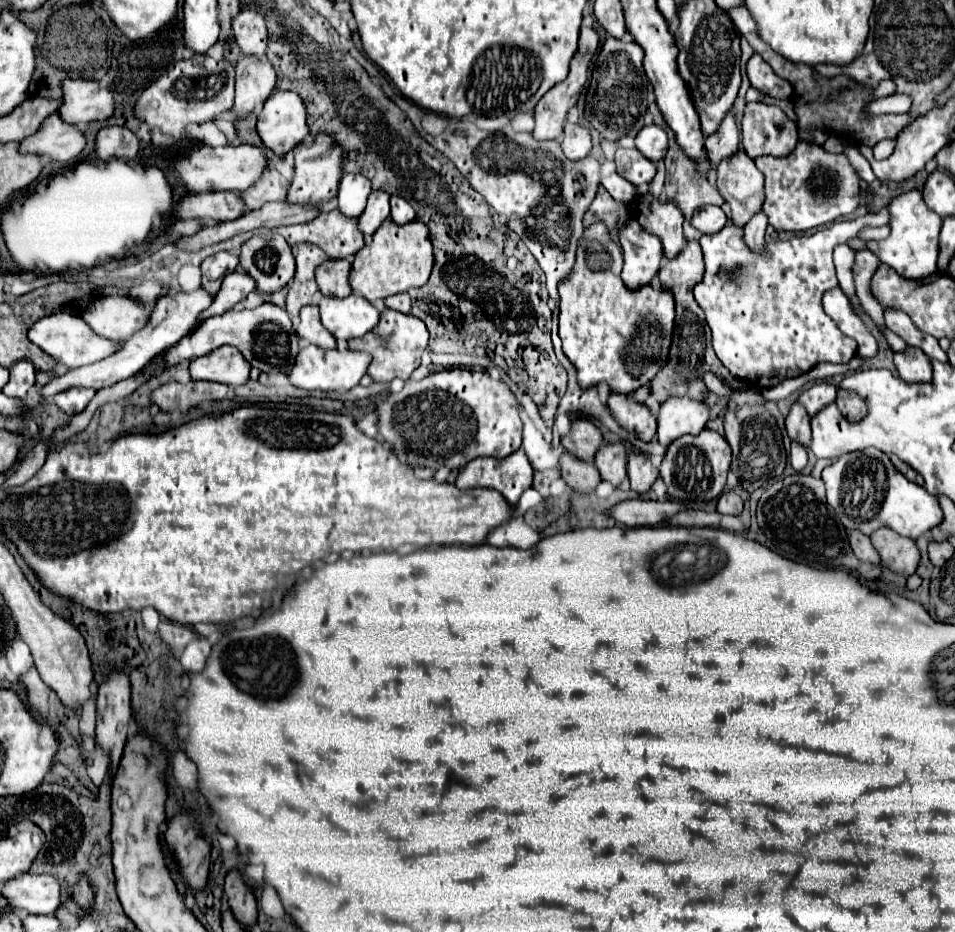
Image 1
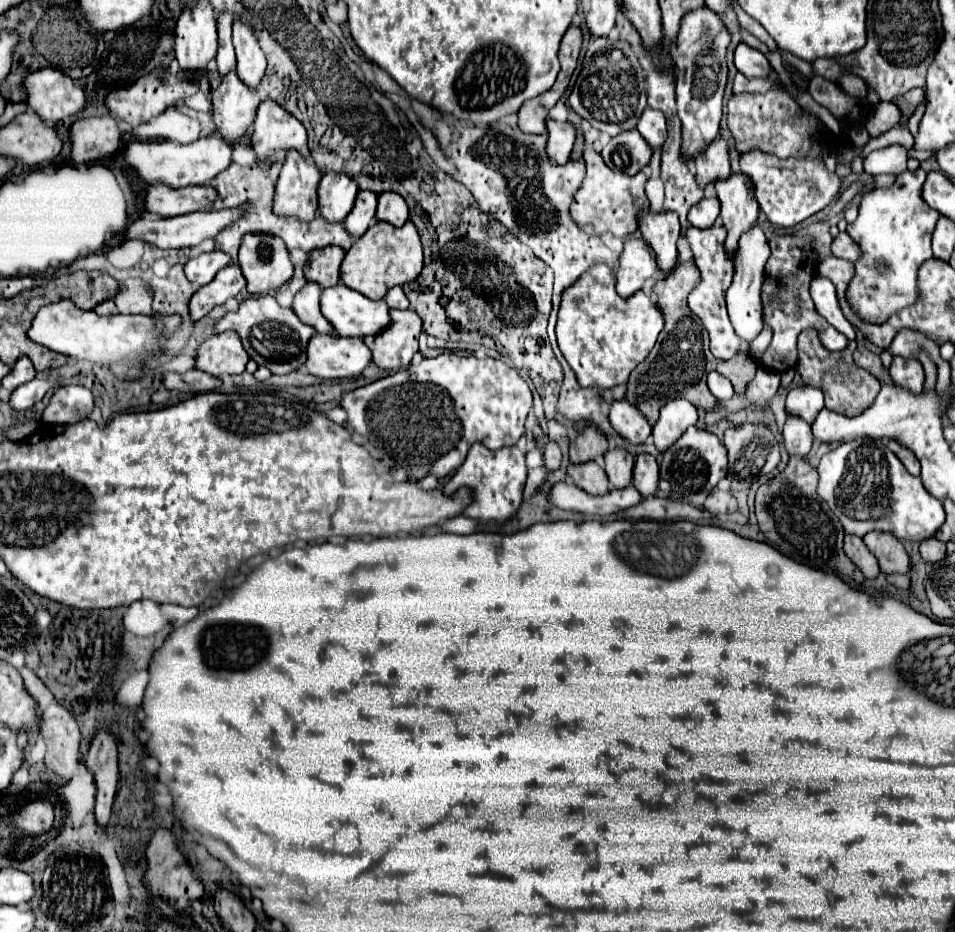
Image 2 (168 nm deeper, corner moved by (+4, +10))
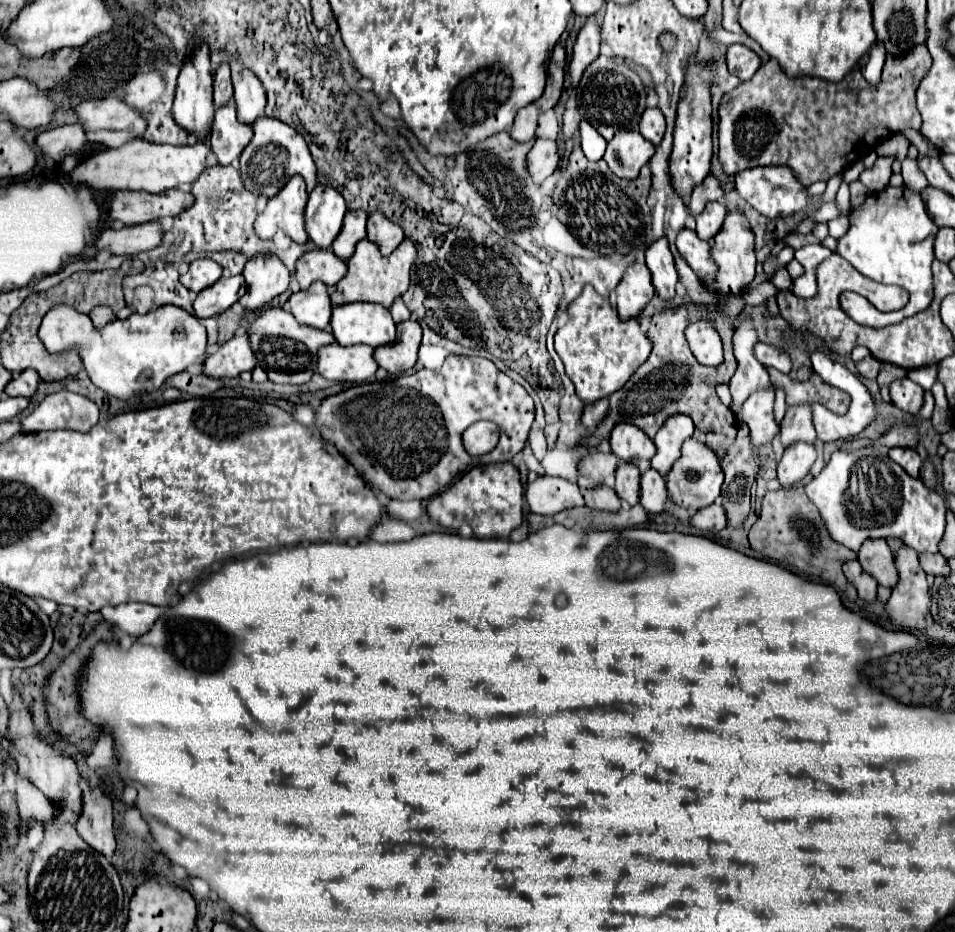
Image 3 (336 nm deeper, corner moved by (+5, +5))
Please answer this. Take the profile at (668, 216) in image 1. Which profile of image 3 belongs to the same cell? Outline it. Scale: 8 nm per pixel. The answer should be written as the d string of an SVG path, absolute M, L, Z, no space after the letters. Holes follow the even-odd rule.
M660 237L646 249L646 265L652 273L656 295L660 295L662 299L672 299L676 293L678 273L666 237Z

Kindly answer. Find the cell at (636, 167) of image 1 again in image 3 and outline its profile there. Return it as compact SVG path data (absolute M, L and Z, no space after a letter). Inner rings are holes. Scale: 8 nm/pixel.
M618 131L608 143L604 161L616 177L636 179L652 155L654 145L646 141L638 131Z

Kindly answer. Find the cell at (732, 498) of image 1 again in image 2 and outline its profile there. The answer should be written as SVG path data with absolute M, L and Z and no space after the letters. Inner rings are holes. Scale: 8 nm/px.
M715 490L707 496L703 508L707 512L711 512L713 516L721 516L721 514L731 514L737 510L737 500L733 498L733 494L729 490Z

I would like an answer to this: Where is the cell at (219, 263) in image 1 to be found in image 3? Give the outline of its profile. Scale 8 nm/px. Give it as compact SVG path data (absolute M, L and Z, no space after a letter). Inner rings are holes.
M196 259L190 263L188 271L180 277L182 285L194 293L200 293L202 289L214 285L222 275L222 265L212 259Z

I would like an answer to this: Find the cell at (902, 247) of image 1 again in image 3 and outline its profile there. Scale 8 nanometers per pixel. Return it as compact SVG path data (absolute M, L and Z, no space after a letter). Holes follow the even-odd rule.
M886 187L878 193L870 193L866 201L850 213L850 229L842 239L838 239L836 251L846 261L850 261L852 267L864 277L884 285L900 285L908 289L910 301L900 311L882 313L874 305L870 305L866 297L852 291L844 291L840 295L840 307L844 309L844 313L864 327L880 329L924 311L934 297L930 265L934 261L932 243L936 231L938 227L928 217L920 193L912 191L910 187Z

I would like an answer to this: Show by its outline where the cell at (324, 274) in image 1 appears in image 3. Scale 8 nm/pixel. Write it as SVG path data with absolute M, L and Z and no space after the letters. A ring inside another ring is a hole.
M314 249L304 253L296 263L296 279L300 289L308 289L314 281L336 285L346 275L346 261L330 249Z

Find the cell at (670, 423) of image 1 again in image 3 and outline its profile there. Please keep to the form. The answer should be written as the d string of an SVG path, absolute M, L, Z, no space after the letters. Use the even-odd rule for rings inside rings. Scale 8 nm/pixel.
M676 413L664 421L662 429L654 437L656 455L652 457L652 467L660 475L666 475L670 471L672 463L680 457L684 439L690 437L692 433L694 433L694 423L688 415Z

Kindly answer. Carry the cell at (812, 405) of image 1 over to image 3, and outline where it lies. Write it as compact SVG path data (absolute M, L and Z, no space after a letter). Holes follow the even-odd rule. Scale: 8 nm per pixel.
M810 403L790 405L786 409L786 415L780 423L780 439L782 439L784 447L798 443L798 441L806 441L806 443L816 441L816 429L814 429L814 421L812 421Z

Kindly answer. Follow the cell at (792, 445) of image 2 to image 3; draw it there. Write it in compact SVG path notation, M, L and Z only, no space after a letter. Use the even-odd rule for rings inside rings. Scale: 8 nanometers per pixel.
M794 443L784 449L784 455L778 463L778 481L782 487L790 487L802 481L816 461L816 449L808 443Z

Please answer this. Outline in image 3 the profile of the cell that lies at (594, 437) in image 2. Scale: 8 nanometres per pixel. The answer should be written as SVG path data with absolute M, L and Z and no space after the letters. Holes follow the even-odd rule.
M588 453L578 465L578 485L580 489L600 485L608 475L616 471L618 459L612 453Z

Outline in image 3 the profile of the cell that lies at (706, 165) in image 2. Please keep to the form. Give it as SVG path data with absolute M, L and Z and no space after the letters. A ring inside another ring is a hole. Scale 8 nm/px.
M710 173L708 179L704 179L704 183L700 183L700 185L694 187L694 191L692 191L692 195L690 195L688 209L690 209L690 213L696 217L696 215L704 209L706 203L710 203L710 201L720 201L722 195L724 195L724 189L722 189L720 179L718 179L714 173Z

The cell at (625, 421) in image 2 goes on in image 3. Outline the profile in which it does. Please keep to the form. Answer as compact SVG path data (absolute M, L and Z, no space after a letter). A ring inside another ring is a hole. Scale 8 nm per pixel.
M618 423L612 429L610 445L612 445L612 453L622 461L634 461L640 457L652 459L652 455L656 453L654 441L644 431L640 431L630 423Z

